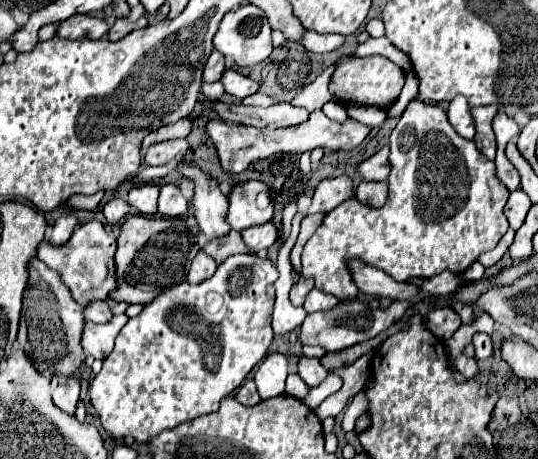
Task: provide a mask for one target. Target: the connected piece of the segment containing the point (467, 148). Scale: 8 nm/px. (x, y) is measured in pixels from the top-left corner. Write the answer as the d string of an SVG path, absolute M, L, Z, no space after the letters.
M421 101L409 103L397 127L389 137L389 163L391 175L387 203L379 209L363 207L359 201L349 199L325 215L323 225L303 247L303 275L315 279L315 287L335 295L341 301L353 299L359 291L345 267L345 259L361 259L367 265L383 269L395 281L413 277L433 277L443 271L455 275L463 273L483 251L489 251L507 233L509 223L503 207L509 199L507 187L495 175L495 163L489 161L473 141L463 139L449 125L445 111L439 105L425 105Z

